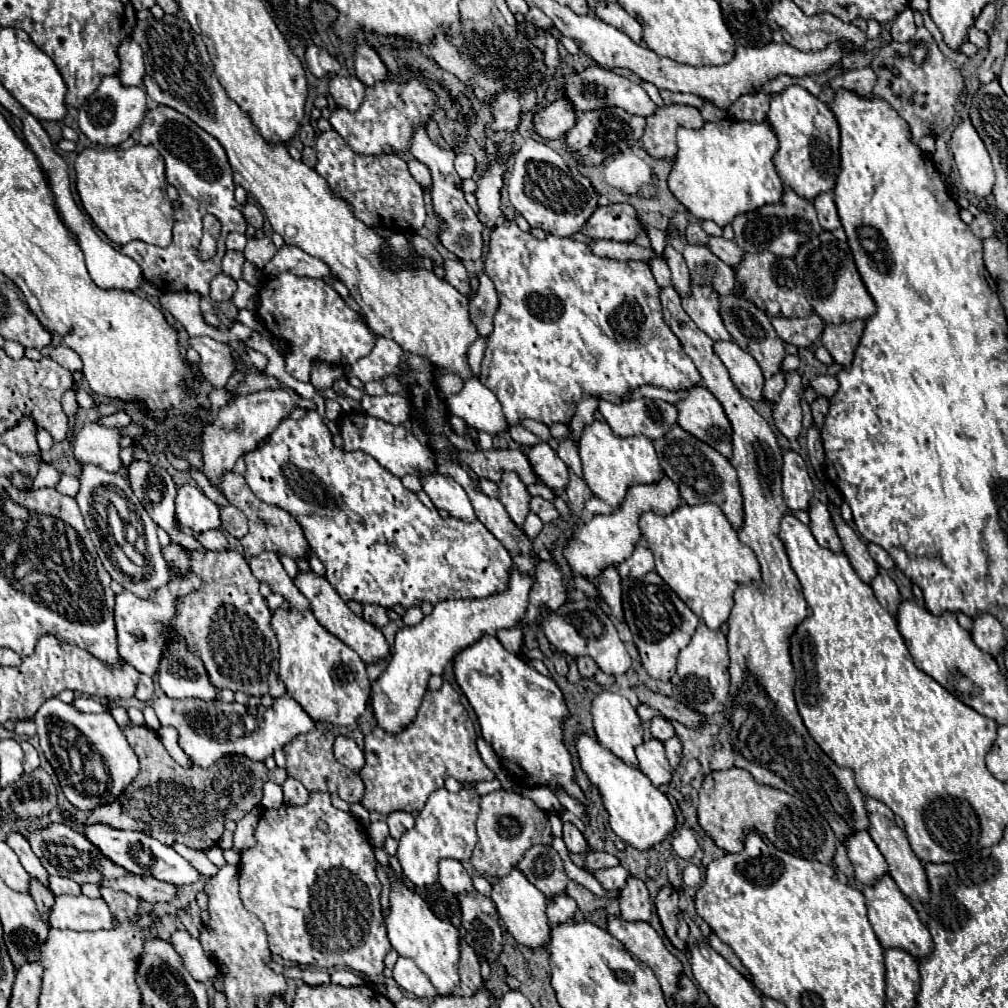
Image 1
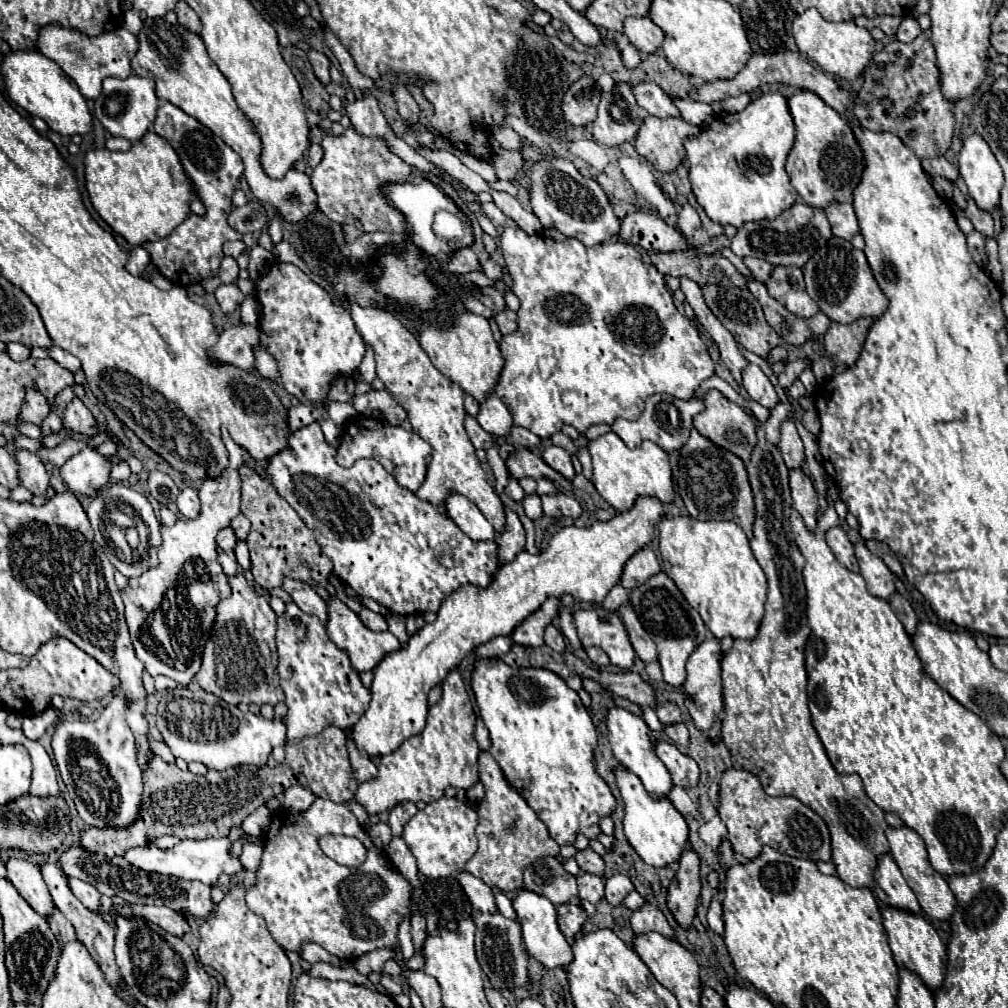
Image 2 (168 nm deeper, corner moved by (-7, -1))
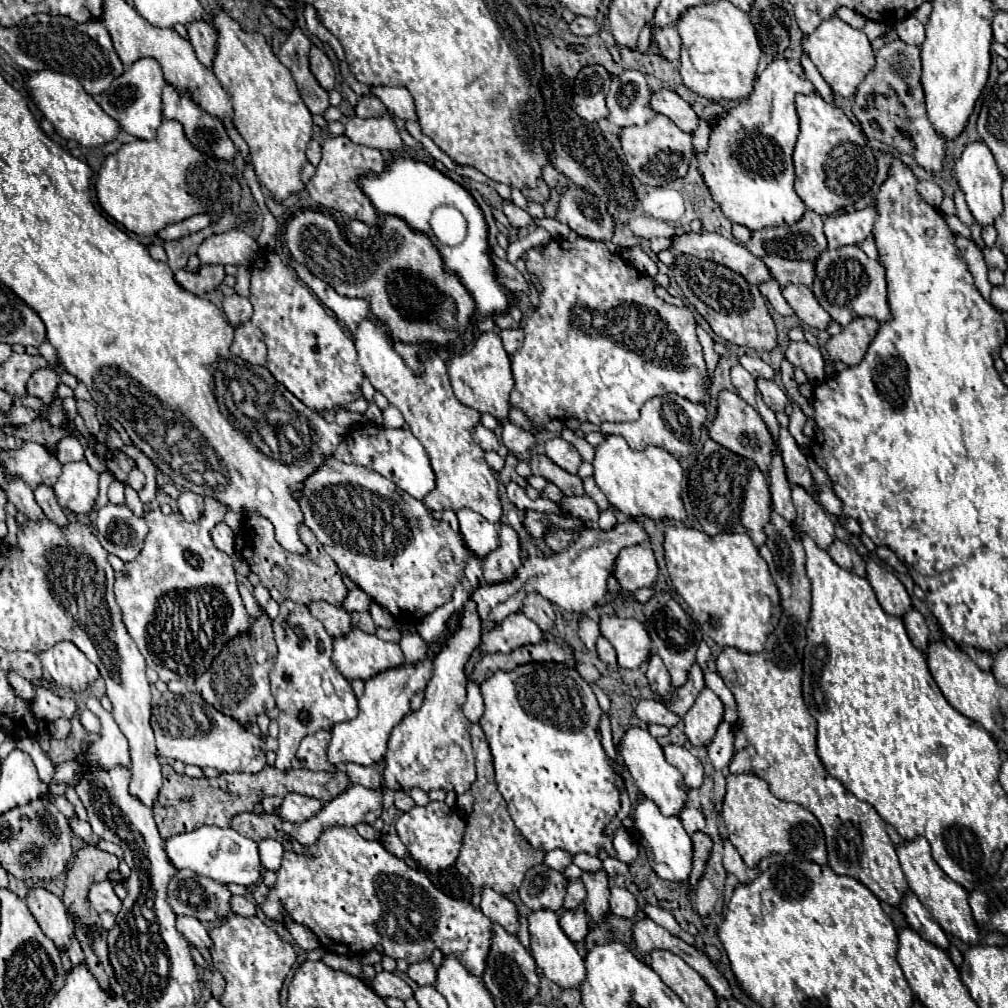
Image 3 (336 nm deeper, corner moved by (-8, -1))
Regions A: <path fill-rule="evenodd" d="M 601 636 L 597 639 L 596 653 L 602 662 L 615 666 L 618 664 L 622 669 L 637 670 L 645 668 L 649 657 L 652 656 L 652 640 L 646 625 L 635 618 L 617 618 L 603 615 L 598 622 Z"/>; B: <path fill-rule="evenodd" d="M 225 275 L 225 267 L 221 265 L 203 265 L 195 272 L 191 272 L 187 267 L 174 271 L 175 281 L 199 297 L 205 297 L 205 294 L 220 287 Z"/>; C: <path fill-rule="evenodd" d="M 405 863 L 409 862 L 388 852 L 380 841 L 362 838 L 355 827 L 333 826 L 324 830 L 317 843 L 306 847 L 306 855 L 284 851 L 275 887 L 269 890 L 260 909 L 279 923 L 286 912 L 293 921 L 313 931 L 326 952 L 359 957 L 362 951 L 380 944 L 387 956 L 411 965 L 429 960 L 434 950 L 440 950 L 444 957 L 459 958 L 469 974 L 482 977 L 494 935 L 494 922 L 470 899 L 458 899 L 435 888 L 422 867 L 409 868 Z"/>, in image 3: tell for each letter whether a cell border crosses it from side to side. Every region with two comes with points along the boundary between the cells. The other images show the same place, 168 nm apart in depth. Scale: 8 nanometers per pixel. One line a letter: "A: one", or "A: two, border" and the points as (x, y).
A: two, border (601, 635), (612, 645), (618, 663)
B: one
C: one

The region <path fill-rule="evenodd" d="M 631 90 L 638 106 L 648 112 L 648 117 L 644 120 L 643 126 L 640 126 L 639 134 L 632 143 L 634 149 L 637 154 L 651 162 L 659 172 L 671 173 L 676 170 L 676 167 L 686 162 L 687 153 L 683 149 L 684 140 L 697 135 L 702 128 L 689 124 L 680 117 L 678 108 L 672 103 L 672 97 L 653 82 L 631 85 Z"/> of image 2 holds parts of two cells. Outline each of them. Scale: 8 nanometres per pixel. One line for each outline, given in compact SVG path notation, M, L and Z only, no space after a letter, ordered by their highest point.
M653 82L631 85L631 90L638 106L644 108L649 116L680 117L678 108L672 103L672 97Z
M648 115L632 144L637 154L651 162L659 172L671 173L686 162L684 140L697 135L700 129L682 117L657 118Z

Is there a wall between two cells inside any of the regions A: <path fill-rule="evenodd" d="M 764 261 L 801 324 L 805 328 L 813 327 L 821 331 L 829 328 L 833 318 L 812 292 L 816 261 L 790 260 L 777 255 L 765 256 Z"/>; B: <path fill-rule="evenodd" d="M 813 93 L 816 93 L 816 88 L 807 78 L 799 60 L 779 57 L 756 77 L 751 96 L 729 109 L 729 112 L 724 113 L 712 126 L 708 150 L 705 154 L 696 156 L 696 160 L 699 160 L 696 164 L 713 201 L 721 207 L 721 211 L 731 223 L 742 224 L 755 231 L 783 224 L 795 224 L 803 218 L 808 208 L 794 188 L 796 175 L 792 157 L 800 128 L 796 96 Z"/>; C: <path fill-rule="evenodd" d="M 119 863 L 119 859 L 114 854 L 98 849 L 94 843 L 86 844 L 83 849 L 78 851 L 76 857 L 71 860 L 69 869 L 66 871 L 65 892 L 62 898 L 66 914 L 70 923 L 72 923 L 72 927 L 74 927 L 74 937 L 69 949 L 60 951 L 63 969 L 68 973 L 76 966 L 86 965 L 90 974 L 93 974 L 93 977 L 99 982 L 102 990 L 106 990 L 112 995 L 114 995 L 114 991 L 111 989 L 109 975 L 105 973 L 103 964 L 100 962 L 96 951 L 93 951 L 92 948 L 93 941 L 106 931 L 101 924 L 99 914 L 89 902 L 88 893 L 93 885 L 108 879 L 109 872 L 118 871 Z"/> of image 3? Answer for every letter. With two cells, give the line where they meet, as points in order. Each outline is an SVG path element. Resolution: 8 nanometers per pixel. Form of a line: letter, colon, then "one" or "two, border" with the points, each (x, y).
A: two, border (782, 289), (788, 283), (803, 283), (811, 289)
B: one
C: two, border (74, 936), (80, 945), (86, 964)

